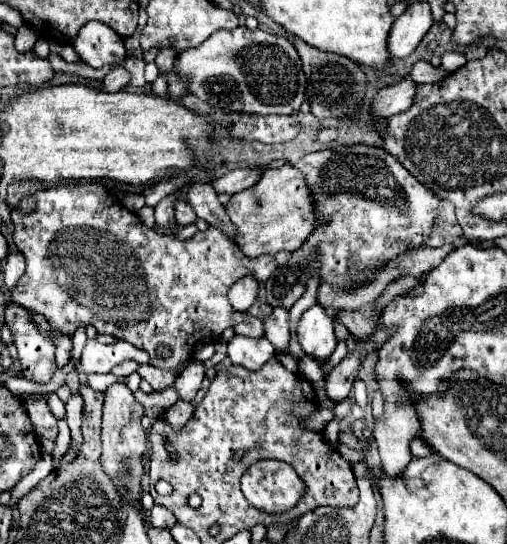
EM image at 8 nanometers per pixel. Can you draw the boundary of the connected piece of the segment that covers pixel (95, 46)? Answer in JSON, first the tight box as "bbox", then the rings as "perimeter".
{"bbox":[71,21,129,69],"perimeter":[[[89,21],[79,29],[71,47],[79,55],[79,59],[95,69],[103,65],[121,65],[121,61],[129,55],[123,47],[123,39],[101,21]]]}

